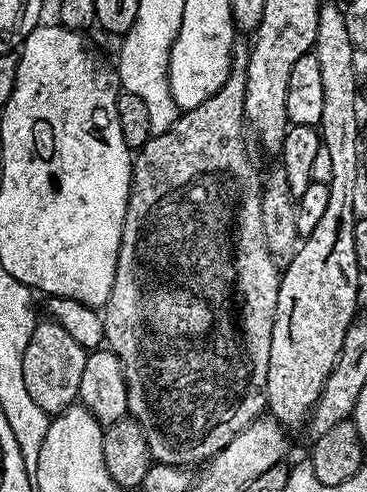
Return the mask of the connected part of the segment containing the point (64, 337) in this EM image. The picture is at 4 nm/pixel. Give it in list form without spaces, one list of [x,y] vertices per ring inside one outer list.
[[[43,320],[35,325],[32,340],[28,340],[28,348],[24,348],[24,384],[32,400],[40,404],[44,413],[51,416],[63,414],[68,407],[78,402],[87,353],[65,328],[60,328],[60,324]]]

